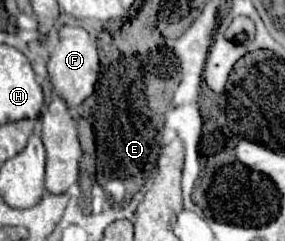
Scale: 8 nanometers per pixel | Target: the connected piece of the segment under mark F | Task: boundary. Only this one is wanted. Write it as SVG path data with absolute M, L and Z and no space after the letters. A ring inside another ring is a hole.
M64 25L58 33L58 41L50 51L48 61L48 75L52 79L54 93L66 101L68 107L80 105L94 93L94 85L98 81L98 49L96 43L82 27L68 27Z

